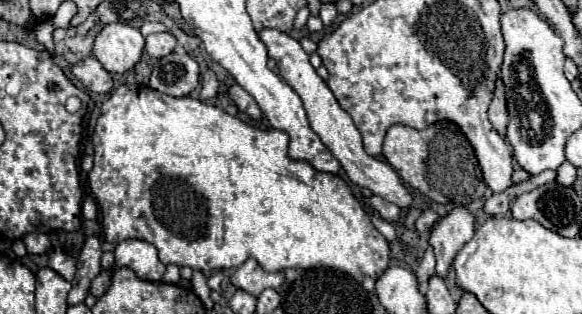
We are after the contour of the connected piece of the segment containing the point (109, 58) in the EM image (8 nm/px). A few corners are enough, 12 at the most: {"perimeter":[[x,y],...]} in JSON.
{"perimeter":[[124,23],[106,25],[94,57],[108,73],[132,69],[144,37]]}

